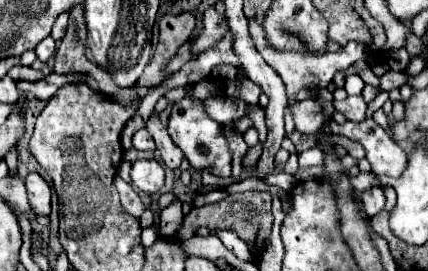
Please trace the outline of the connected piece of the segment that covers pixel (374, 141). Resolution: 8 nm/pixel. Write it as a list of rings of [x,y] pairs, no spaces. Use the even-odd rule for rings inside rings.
[[[367,118],[359,124],[345,122],[339,126],[339,134],[363,144],[367,160],[371,162],[371,170],[377,176],[399,178],[403,174],[407,166],[407,154],[379,124],[375,124],[373,118]]]

